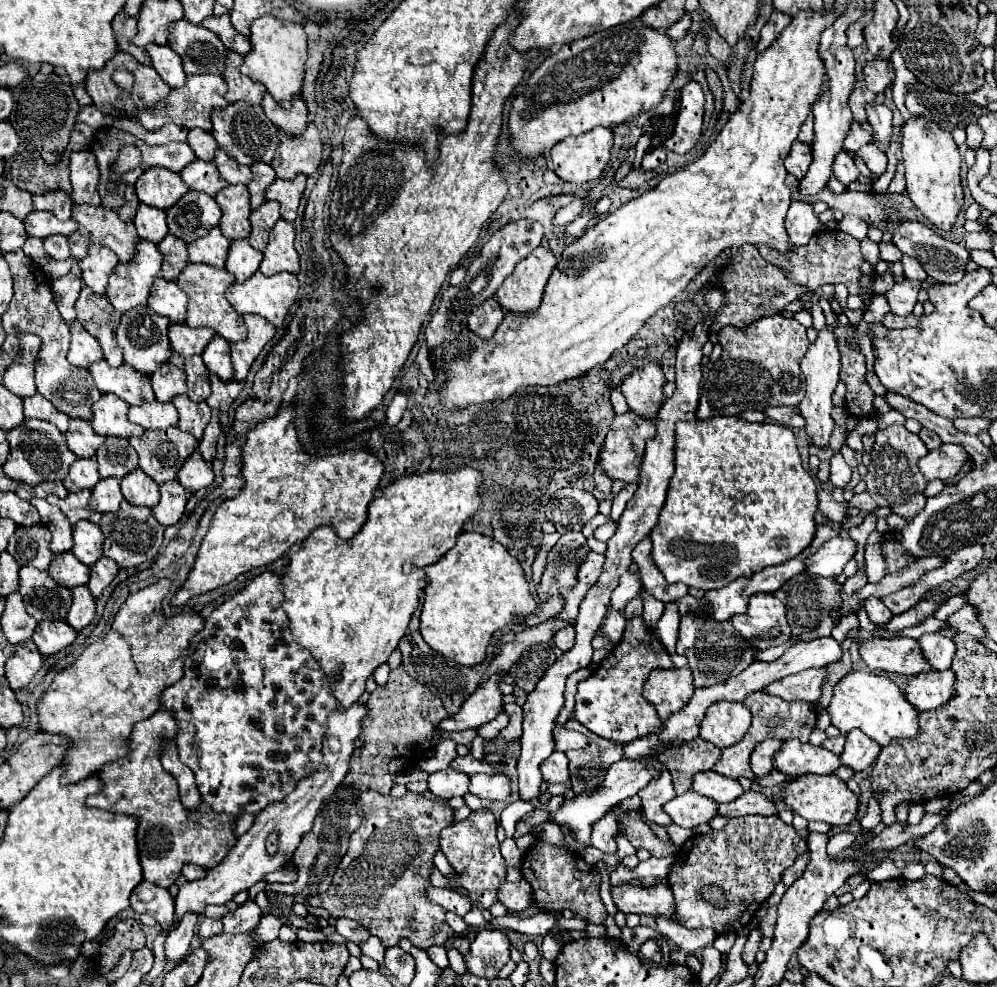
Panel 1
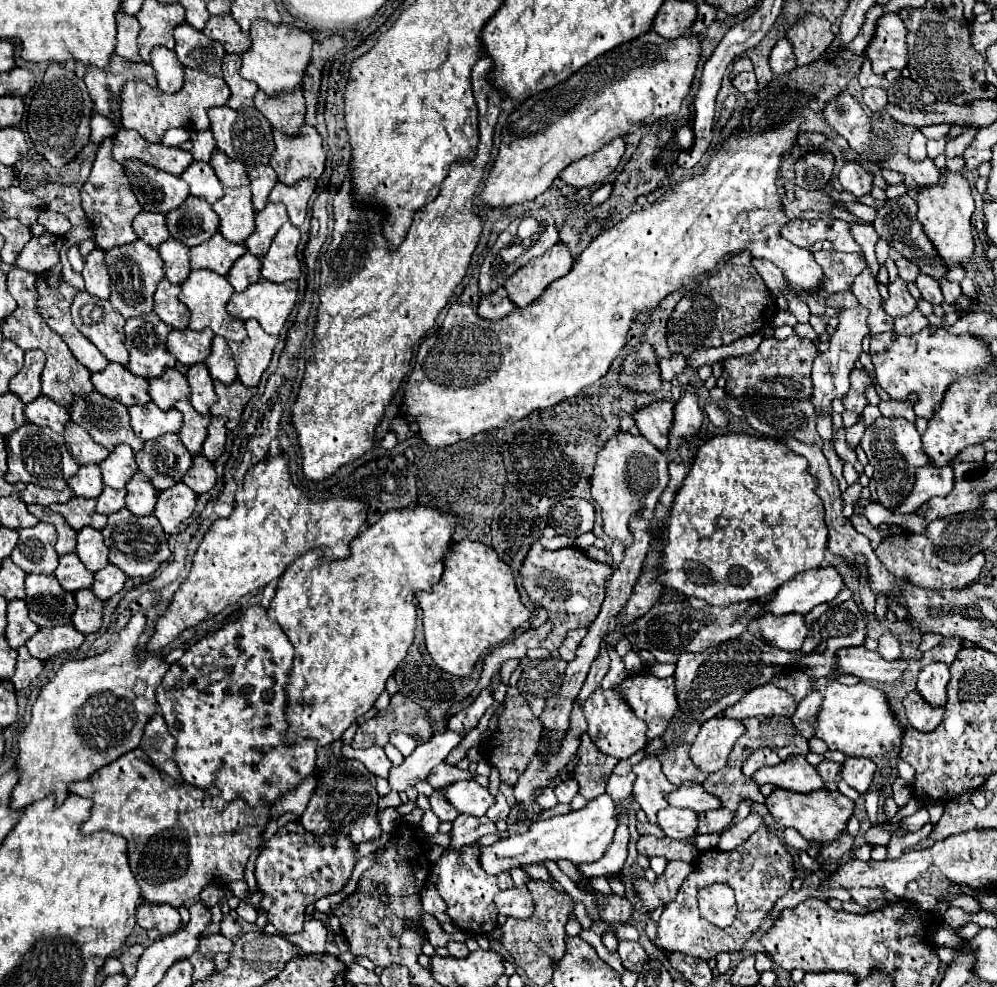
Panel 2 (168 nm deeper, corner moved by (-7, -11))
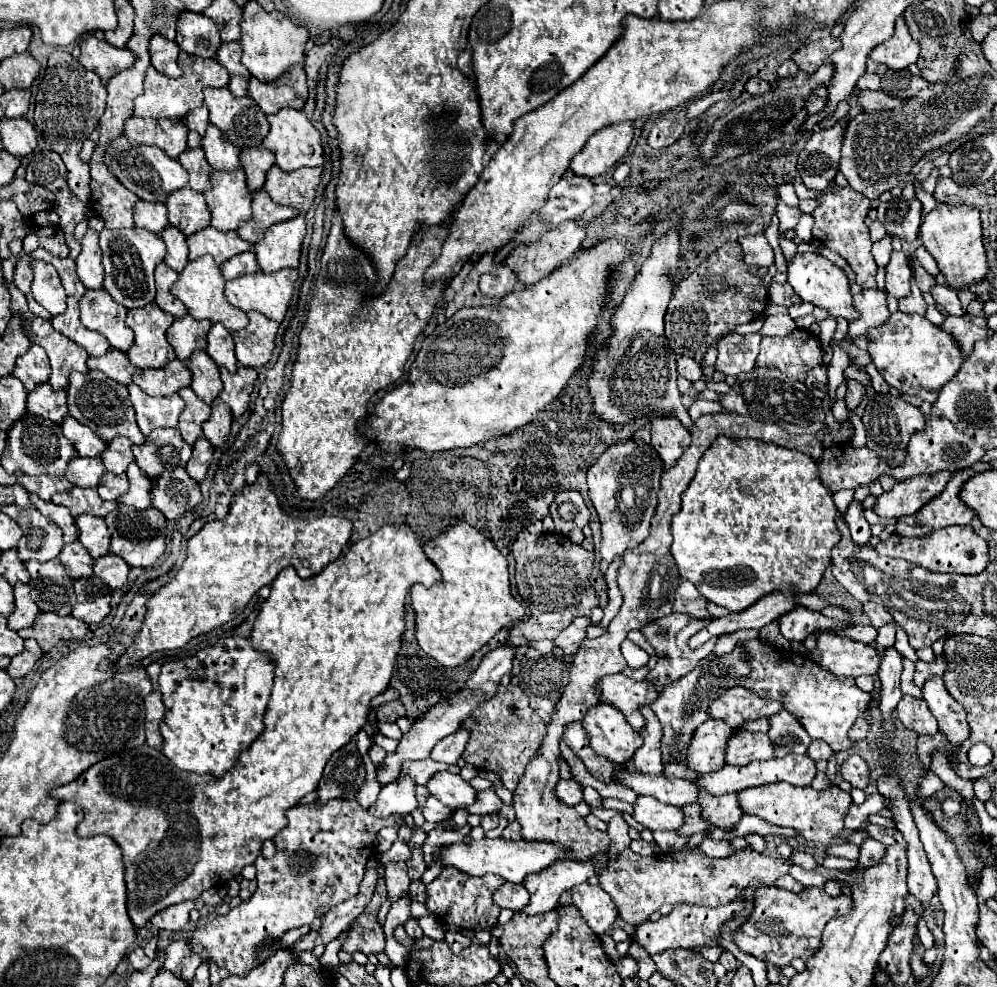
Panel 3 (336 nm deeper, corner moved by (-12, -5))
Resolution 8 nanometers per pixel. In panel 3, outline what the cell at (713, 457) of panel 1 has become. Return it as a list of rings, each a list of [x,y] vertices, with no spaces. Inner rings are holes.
[[[718,437],[702,455],[700,465],[696,469],[696,475],[692,479],[692,483],[688,485],[688,489],[682,493],[682,509],[674,515],[672,521],[672,535],[674,535],[674,543],[670,547],[672,557],[678,565],[680,577],[686,581],[692,581],[696,585],[696,589],[712,603],[726,607],[728,611],[744,611],[746,607],[750,607],[754,601],[758,601],[760,597],[764,597],[770,591],[790,591],[790,589],[798,589],[802,593],[814,591],[824,575],[824,569],[830,565],[830,551],[832,547],[840,541],[840,533],[838,527],[834,523],[836,517],[836,505],[832,501],[832,493],[822,485],[820,481],[820,473],[818,473],[818,465],[812,457],[800,453],[800,451],[792,451],[792,449],[784,449],[780,445],[772,445],[772,443],[764,443],[764,441],[752,441],[752,439],[728,439],[728,437]]]

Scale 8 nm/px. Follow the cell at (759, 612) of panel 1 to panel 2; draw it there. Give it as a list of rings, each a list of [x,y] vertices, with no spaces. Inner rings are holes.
[[[799,613],[791,615],[763,615],[763,619],[755,619],[749,623],[749,633],[757,639],[785,651],[797,651],[807,637],[807,623],[805,617]]]

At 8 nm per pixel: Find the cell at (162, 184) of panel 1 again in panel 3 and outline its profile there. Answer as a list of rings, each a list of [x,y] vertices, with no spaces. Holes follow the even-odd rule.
[[[120,135],[118,139],[114,139],[110,143],[110,147],[106,149],[106,155],[104,155],[104,163],[108,165],[110,173],[122,185],[126,185],[132,193],[136,193],[144,201],[164,203],[172,191],[178,191],[188,185],[188,173],[184,173],[182,165],[176,159],[170,159],[158,147],[138,145],[136,141],[130,141],[124,135]]]

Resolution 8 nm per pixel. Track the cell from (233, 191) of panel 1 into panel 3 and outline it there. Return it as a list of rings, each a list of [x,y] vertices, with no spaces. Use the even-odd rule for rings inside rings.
[[[214,171],[214,187],[204,197],[212,211],[212,227],[218,231],[236,231],[240,223],[252,219],[252,193],[246,187],[244,171]]]

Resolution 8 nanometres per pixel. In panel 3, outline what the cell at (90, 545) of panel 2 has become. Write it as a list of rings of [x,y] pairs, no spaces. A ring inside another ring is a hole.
[[[80,515],[76,519],[76,525],[80,529],[80,543],[88,549],[92,559],[100,559],[108,555],[110,547],[110,533],[102,517],[94,515]]]

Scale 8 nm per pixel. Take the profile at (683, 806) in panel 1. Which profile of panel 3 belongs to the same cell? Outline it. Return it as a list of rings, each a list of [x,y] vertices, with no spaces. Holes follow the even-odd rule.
[[[638,797],[634,803],[634,819],[652,831],[678,831],[684,825],[684,811],[676,805],[656,801],[654,797]]]

